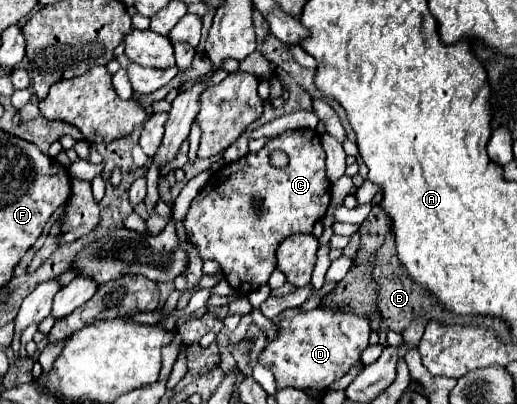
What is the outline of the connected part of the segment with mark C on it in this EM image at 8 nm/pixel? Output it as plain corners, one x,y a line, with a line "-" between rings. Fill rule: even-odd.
288,130
276,140
268,142
260,152
246,154
244,158
232,164
224,164
214,172
214,176
208,180
202,192
192,200
190,210
182,220
188,242
192,242
198,248
202,260
220,262
228,284
240,294
250,294
252,290
264,286
276,268
276,248
280,246
280,242
292,234
312,234
314,224
322,220
328,210
330,182
326,178
324,160
326,154
320,144
318,132
-
274,150
282,150
288,154
286,168
280,170
270,164
270,154

